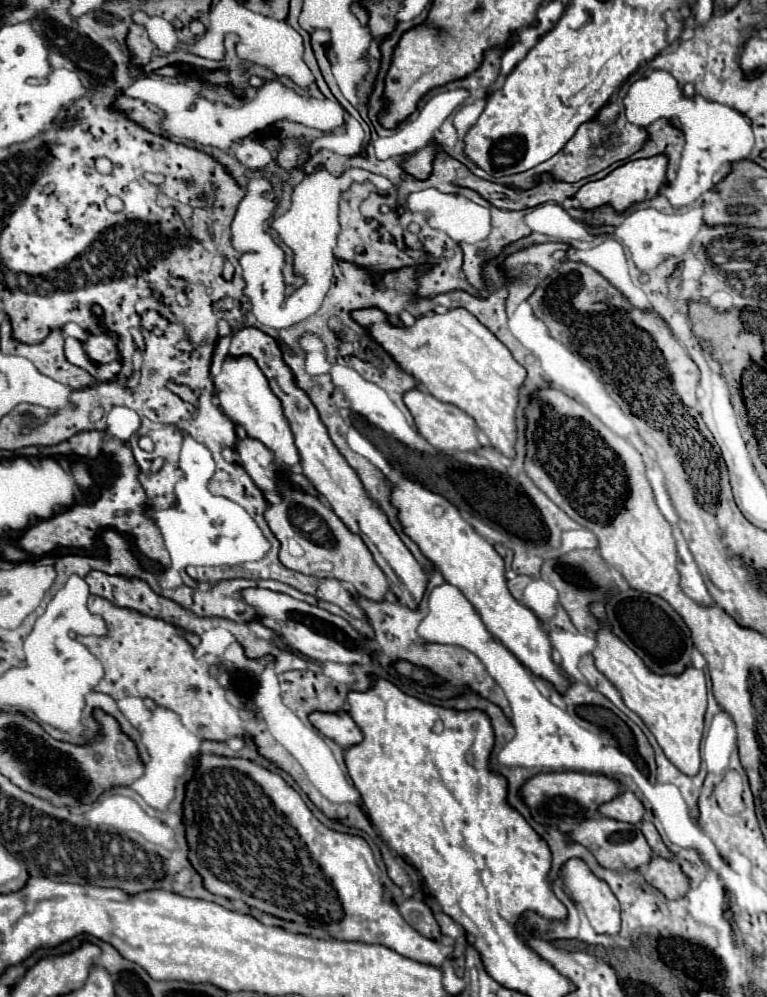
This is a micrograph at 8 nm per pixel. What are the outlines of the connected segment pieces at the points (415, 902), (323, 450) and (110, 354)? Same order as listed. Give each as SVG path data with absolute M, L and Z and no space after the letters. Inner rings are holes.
M408 898L404 902L398 904L400 908L400 914L402 918L416 930L420 932L422 936L430 938L430 940L440 940L442 934L440 934L440 926L436 924L428 904L424 900L418 900L418 898Z
M242 328L236 334L232 334L232 344L230 344L230 358L240 358L240 356L250 356L256 360L258 368L262 370L262 374L266 376L266 380L270 384L270 390L282 402L284 416L288 418L288 422L292 426L294 440L296 440L296 446L298 446L300 458L302 458L302 474L306 474L306 478L310 478L310 482L314 482L314 486L318 486L318 492L324 496L324 500L330 504L330 508L336 512L336 516L346 524L346 528L362 538L366 548L372 552L376 564L388 576L394 596L410 610L416 610L426 592L428 574L418 564L418 560L412 556L412 552L406 548L406 544L400 540L400 536L388 522L388 516L384 514L384 510L368 496L356 470L350 468L350 464L344 460L344 456L338 452L338 448L332 444L328 430L322 424L310 398L306 398L306 394L302 390L298 390L298 386L294 386L294 376L290 374L290 368L286 366L286 362L282 362L282 354L280 354L276 340L256 328Z
M90 334L88 342L84 344L84 350L88 358L96 364L108 364L112 360L118 360L116 344L108 334Z

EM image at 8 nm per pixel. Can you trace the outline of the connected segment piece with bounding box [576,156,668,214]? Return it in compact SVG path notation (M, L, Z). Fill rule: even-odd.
M654 156L654 158L646 158L646 160L626 162L624 166L616 168L612 174L608 174L604 180L584 184L580 188L580 192L576 194L580 208L582 210L596 210L600 206L610 206L616 214L622 214L628 208L632 208L636 202L644 202L644 200L654 198L664 184L666 164L668 164L666 156Z

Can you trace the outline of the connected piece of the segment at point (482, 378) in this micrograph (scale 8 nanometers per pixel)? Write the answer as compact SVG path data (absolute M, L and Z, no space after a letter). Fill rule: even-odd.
M376 308L356 310L352 318L370 330L370 336L394 358L402 370L414 374L432 396L454 404L472 416L490 444L508 458L514 458L518 390L524 386L526 370L514 360L510 350L486 330L468 310L422 316L412 328L390 326L386 314Z

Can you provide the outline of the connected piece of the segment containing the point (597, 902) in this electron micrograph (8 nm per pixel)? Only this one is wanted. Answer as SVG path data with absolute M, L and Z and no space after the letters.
M570 860L562 868L562 878L568 886L572 900L576 900L590 926L598 934L618 934L620 932L620 904L606 882L594 878L590 868L582 860Z

